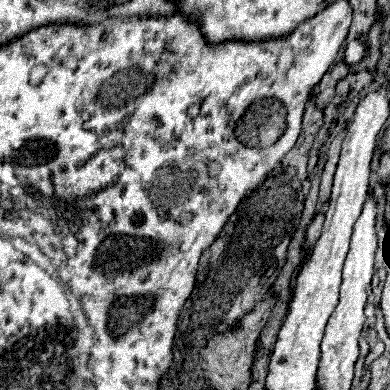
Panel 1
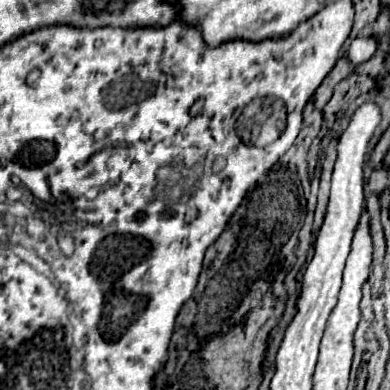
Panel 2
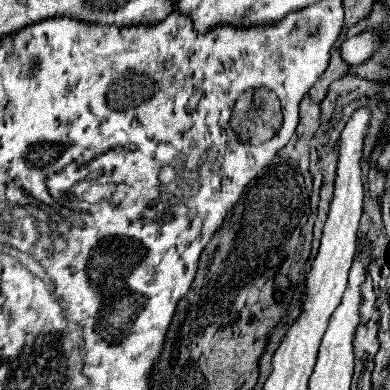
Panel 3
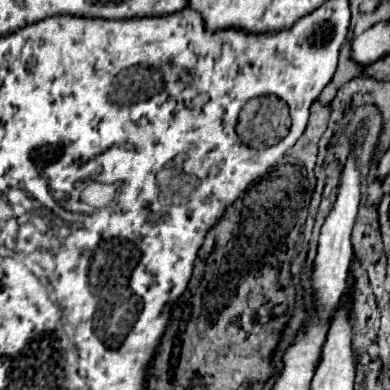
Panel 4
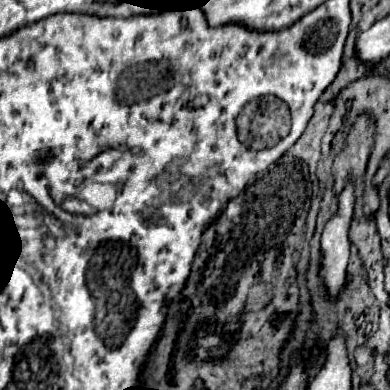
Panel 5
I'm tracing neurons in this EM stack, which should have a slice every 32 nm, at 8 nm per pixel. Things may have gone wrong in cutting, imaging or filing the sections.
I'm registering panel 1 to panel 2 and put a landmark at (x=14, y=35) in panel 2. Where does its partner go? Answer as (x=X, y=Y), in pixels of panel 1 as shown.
(x=18, y=32)

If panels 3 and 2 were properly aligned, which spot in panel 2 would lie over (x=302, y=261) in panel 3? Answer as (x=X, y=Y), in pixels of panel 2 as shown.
(x=301, y=262)

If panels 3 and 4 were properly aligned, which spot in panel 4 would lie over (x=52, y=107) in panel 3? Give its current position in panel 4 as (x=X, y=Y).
(x=52, y=108)

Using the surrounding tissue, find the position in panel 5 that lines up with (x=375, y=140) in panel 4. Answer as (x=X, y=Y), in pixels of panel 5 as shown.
(x=375, y=140)

